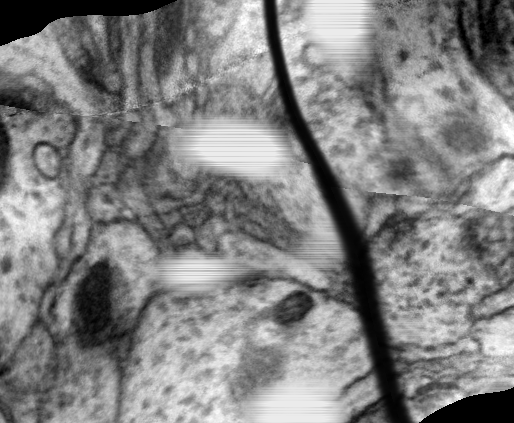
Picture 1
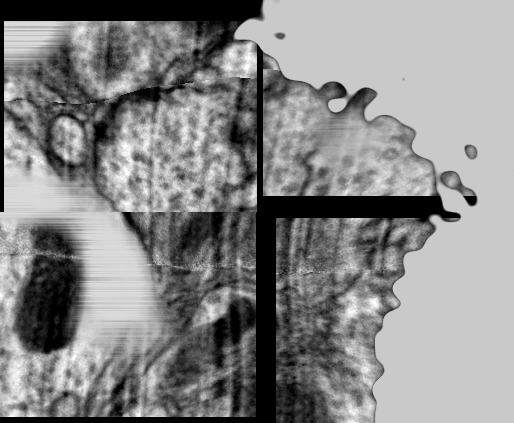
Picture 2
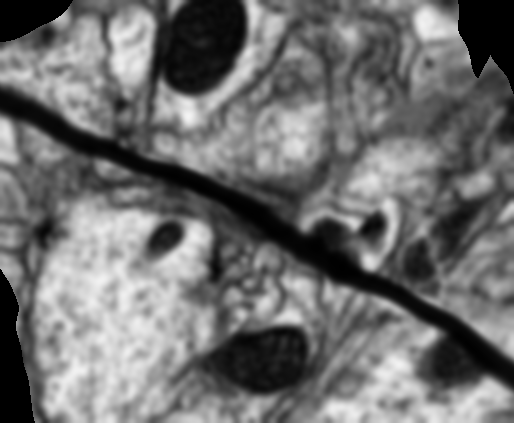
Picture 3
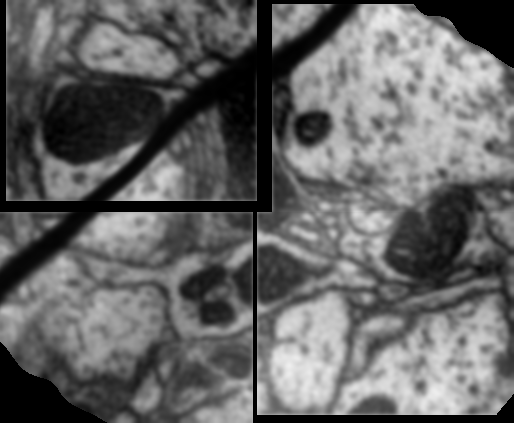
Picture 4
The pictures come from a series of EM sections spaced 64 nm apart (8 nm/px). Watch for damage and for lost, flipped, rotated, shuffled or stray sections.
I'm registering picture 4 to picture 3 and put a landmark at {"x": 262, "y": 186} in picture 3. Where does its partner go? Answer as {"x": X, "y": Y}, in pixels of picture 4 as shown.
{"x": 186, "y": 182}

